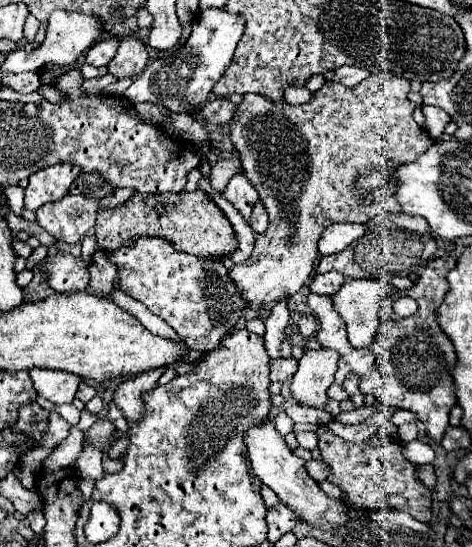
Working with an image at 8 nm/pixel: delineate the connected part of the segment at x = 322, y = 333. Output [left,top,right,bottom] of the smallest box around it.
[307,257,455,443]

